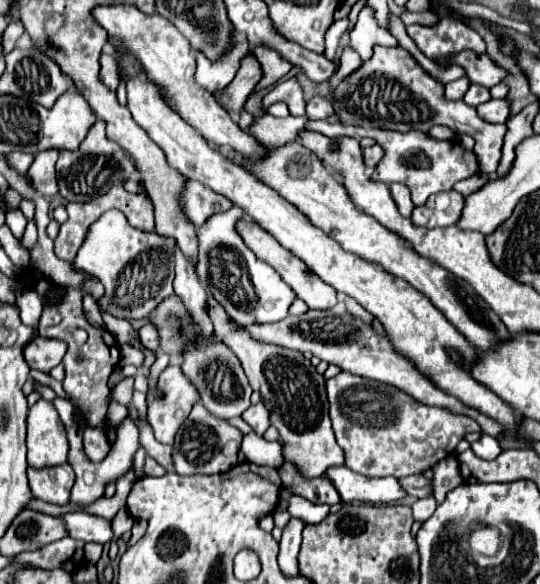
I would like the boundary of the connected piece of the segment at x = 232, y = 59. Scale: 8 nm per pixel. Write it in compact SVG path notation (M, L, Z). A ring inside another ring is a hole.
M242 36L242 44L236 44L234 50L230 50L228 54L224 54L218 60L208 60L204 56L202 50L194 48L194 58L196 58L196 82L210 90L210 92L218 92L222 90L226 84L232 82L232 78L236 76L236 70L240 68L242 58L246 58L252 52L246 36Z

